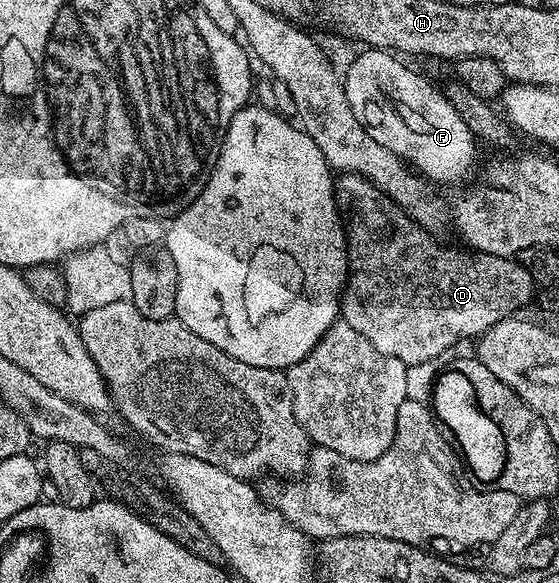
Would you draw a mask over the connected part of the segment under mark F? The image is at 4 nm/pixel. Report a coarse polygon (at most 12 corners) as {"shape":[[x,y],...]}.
{"shape":[[384,48],[346,72],[371,138],[427,181],[478,142],[445,91]]}

